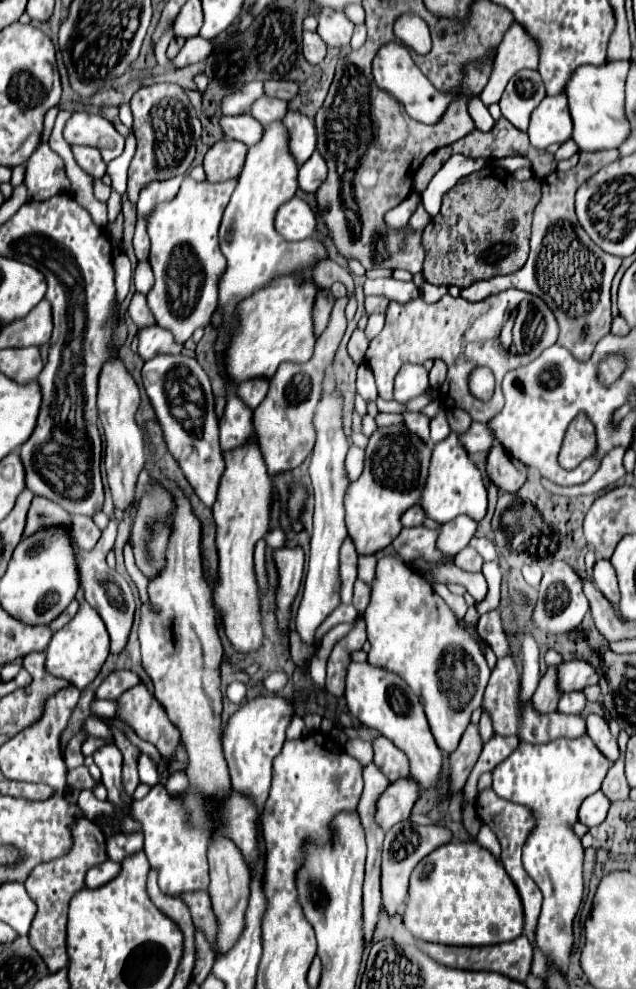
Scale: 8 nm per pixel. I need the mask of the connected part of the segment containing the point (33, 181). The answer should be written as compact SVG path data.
M40 143L38 149L30 155L30 159L26 163L24 183L28 187L28 199L48 199L50 195L70 193L70 179L64 173L64 163L62 163L60 155L50 149L48 143Z

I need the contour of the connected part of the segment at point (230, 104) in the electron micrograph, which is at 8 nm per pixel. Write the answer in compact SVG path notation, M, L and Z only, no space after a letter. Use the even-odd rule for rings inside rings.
M254 81L248 83L246 87L238 89L236 93L226 95L222 111L224 115L242 115L242 113L250 113L250 107L256 99L260 99L264 95L264 83L262 81Z

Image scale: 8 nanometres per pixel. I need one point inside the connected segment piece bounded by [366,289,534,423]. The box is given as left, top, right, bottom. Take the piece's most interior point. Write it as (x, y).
(465, 335)

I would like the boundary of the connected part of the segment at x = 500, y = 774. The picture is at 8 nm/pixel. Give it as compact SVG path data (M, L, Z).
M588 735L568 739L560 737L554 739L546 745L530 745L530 743L520 743L518 749L498 763L492 769L492 789L496 791L498 797L504 797L512 803L520 803L532 811L534 827L524 843L522 849L522 863L526 873L534 879L534 883L540 887L544 901L542 901L542 911L538 917L536 925L536 947L544 953L548 963L556 967L556 971L566 971L568 961L570 961L570 951L574 945L574 917L582 905L582 895L584 895L584 879L582 879L582 863L584 863L584 847L576 833L572 831L576 819L578 819L578 809L582 801L592 795L594 791L600 789L602 779L608 771L612 761L606 761L604 755L594 749L594 743L588 739Z

